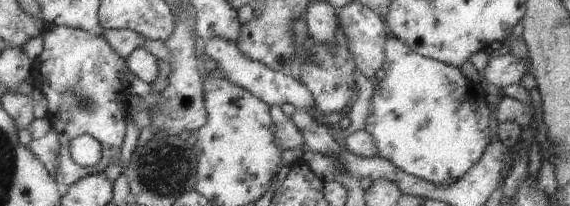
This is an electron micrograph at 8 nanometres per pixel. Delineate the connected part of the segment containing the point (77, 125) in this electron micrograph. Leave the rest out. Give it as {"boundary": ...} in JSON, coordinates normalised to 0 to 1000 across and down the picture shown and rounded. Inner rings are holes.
{"boundary":[[[96,126],[81,150],[75,180],[77,248],[68,267],[68,354],[61,398],[84,481],[86,583],[105,646],[109,704],[104,757],[102,835],[96,850],[100,888],[116,922],[154,850],[181,840],[198,782],[209,782],[216,743],[219,684],[219,568],[223,563],[225,422],[218,408],[218,354],[225,350],[225,296],[214,282],[188,199],[181,165],[161,165],[149,146],[121,126]],[[161,655],[179,704],[179,767],[168,806],[144,806],[126,767],[125,689],[139,660]]]}

